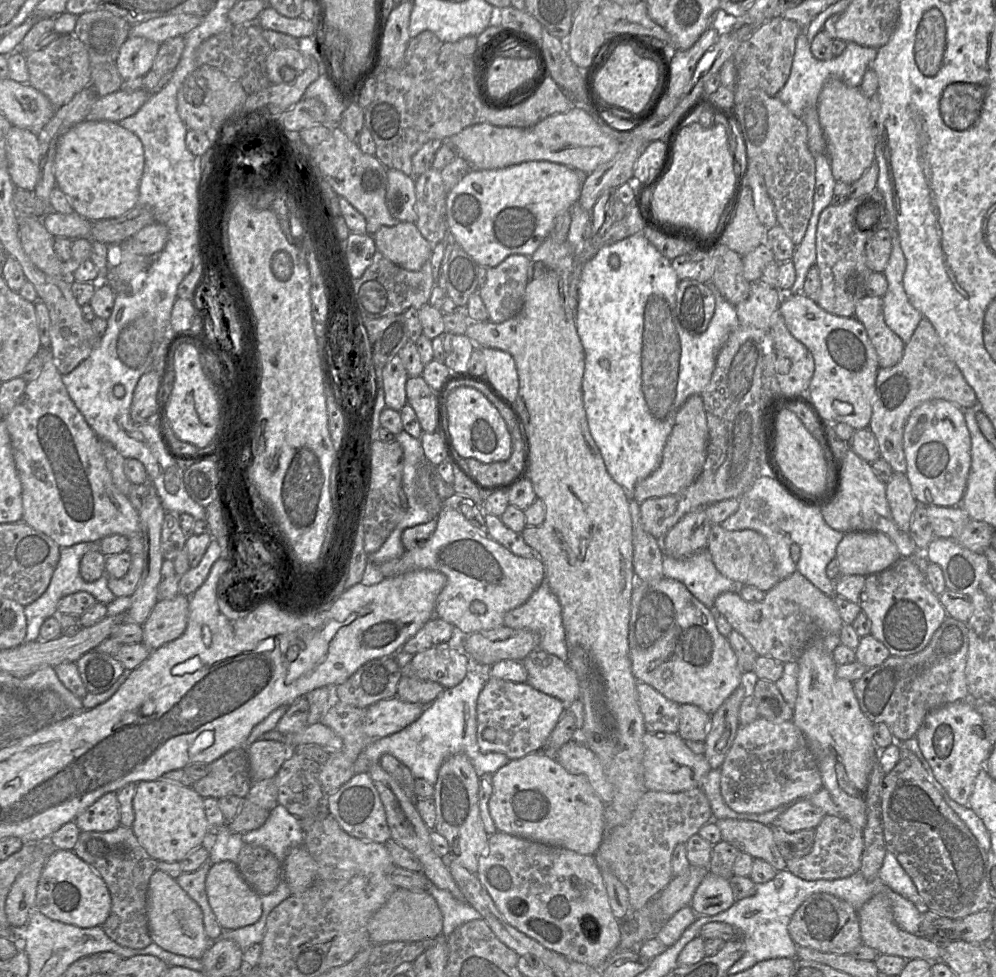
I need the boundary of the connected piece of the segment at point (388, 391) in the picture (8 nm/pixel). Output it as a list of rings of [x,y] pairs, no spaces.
[[[398,355],[394,356],[382,369],[385,407],[400,411],[407,403],[407,372]]]

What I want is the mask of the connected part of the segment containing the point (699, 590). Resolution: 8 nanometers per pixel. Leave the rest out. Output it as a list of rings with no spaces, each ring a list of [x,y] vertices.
[[[708,550],[687,558],[676,559],[663,555],[666,578],[682,582],[706,607],[713,609],[715,599],[724,592],[739,592],[744,585],[723,576],[715,567]]]

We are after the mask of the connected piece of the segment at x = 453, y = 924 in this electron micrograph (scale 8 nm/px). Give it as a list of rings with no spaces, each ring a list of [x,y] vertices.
[[[427,881],[427,892],[435,899],[443,916],[442,935],[448,937],[462,924],[483,919],[482,914],[466,901],[456,899],[450,892]]]

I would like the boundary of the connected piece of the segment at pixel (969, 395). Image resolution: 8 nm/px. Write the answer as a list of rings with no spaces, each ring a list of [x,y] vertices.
[[[923,317],[905,344],[901,360],[892,367],[879,368],[876,378],[869,429],[878,442],[880,457],[889,463],[893,472],[906,473],[903,434],[910,413],[923,402],[934,399],[950,401],[962,409],[978,409],[975,391],[948,356],[930,321]]]

